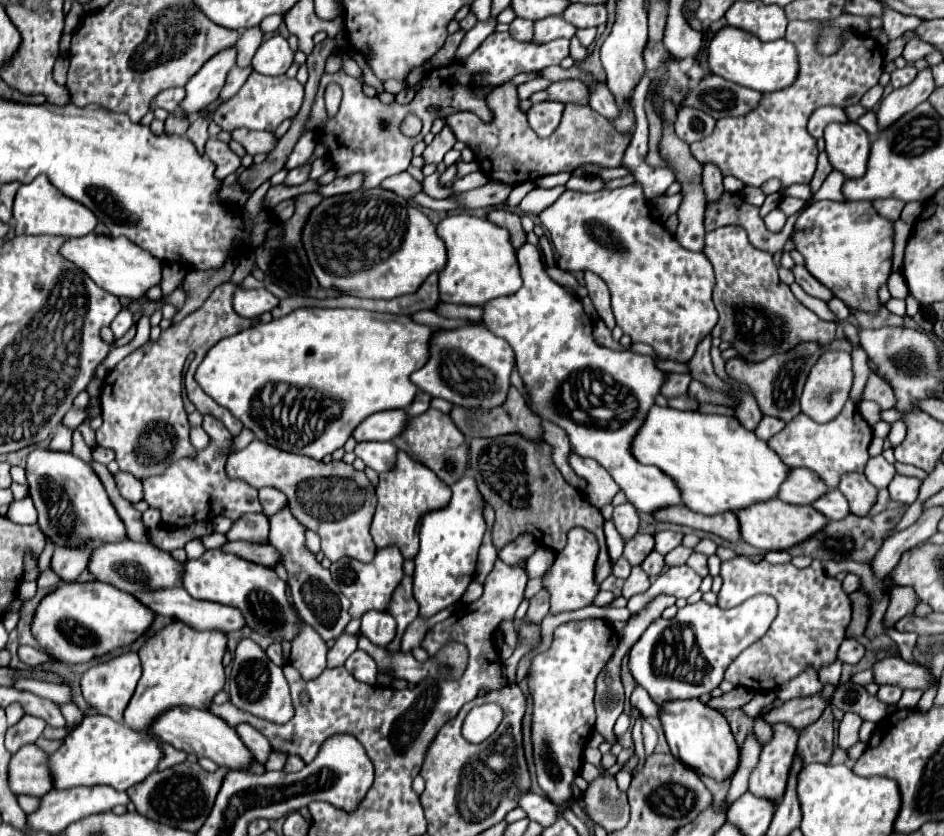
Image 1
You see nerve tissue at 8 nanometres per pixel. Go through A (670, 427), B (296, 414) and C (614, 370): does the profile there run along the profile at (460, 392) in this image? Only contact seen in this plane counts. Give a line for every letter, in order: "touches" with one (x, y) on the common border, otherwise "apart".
A: apart
B: touches (423, 364)
C: touches (503, 339)

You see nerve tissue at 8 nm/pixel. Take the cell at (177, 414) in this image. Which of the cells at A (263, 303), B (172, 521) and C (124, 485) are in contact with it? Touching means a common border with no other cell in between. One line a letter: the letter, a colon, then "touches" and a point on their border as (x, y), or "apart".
A: touches (234, 309)
B: touches (169, 466)
C: touches (130, 473)

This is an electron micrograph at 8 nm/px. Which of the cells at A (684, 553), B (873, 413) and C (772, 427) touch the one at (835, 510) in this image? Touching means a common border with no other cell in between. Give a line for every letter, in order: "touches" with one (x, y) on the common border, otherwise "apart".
A: apart
B: apart
C: apart

